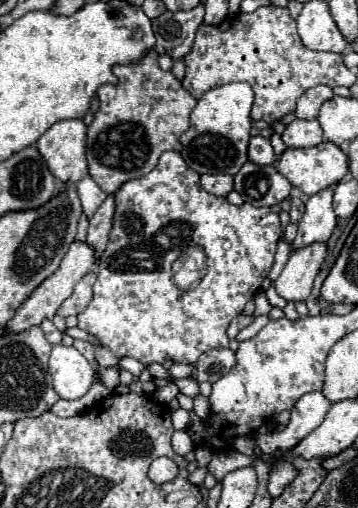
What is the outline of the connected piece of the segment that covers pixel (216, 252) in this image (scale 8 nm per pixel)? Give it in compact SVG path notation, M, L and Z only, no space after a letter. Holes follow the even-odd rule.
M165 152L159 164L143 178L125 182L117 192L117 212L109 244L97 264L97 282L93 284L93 300L77 314L79 328L97 338L95 358L101 368L119 370L119 360L125 356L137 358L143 364L159 362L167 358L173 362L197 364L199 356L213 348L227 348L227 326L239 316L249 300L255 298L265 274L275 262L277 242L283 228L279 214L269 208L255 208L251 204L233 206L225 198L205 192L199 184L199 174L193 172L179 152ZM191 244L205 250L207 274L191 290L179 290L173 282L171 264Z

